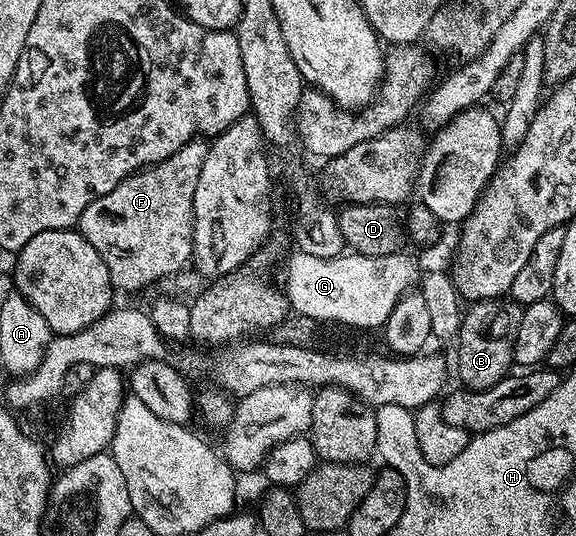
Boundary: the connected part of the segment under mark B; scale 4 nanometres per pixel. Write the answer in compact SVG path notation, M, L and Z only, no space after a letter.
M492 297L486 301L472 302L468 308L469 310L467 308L464 310L461 326L455 338L455 345L457 345L455 377L462 381L460 384L466 389L495 387L495 383L499 383L503 378L510 376L511 370L514 368L513 344L515 343L515 335L519 335L519 323L523 319L523 306L512 299Z

